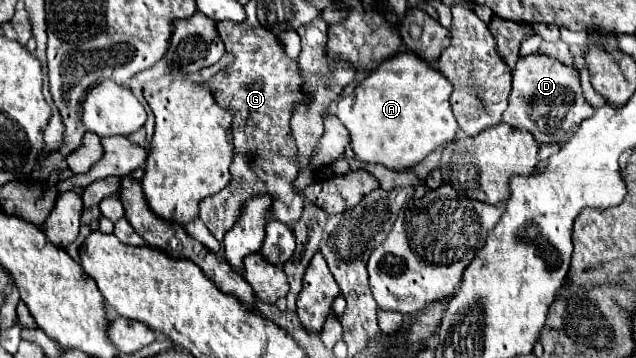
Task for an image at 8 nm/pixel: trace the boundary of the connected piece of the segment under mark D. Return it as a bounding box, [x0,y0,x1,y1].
[503,54,593,144]

